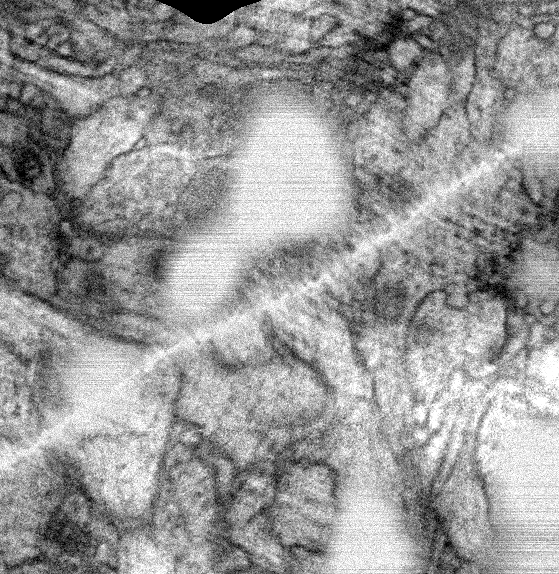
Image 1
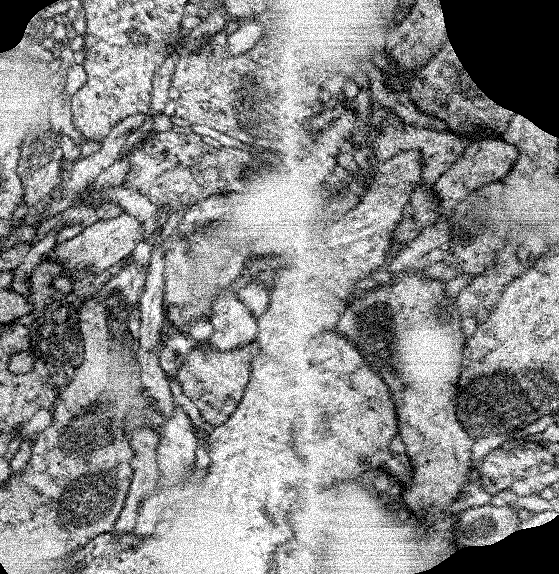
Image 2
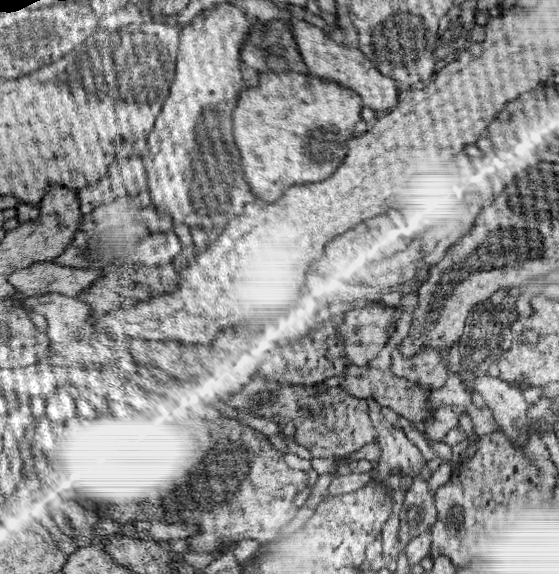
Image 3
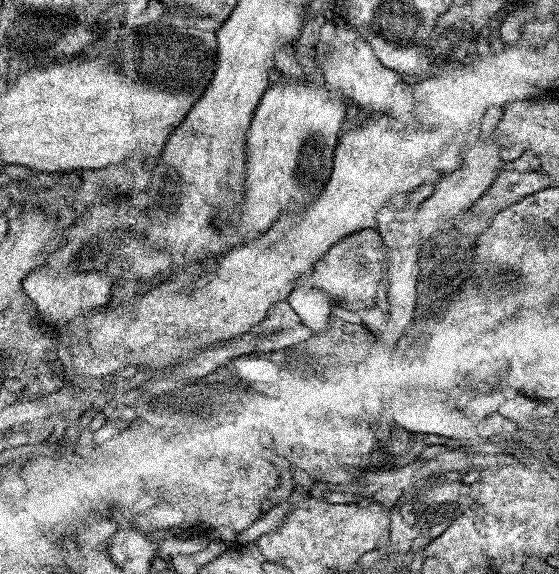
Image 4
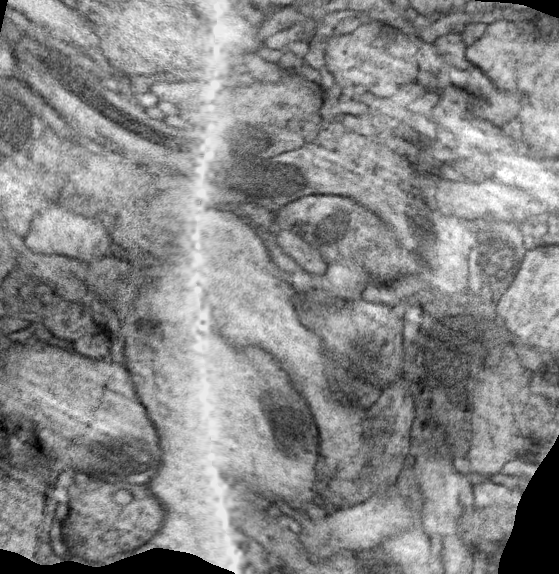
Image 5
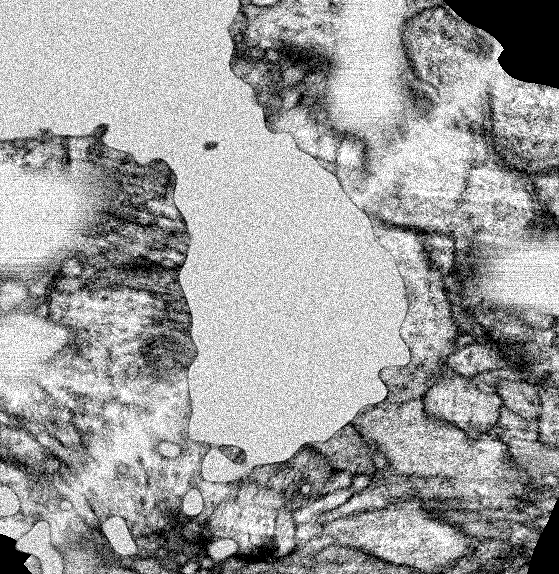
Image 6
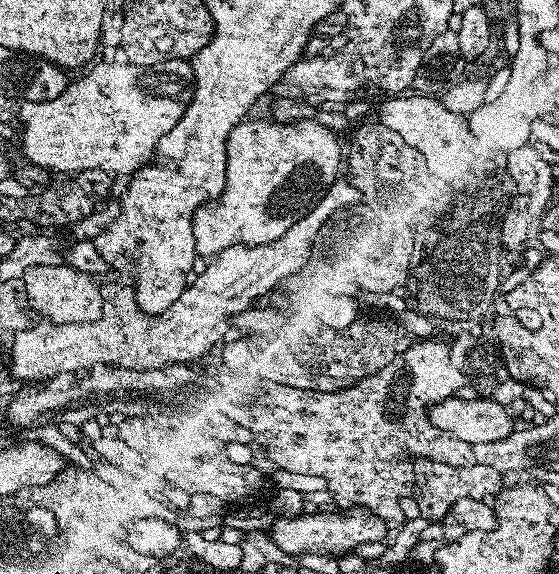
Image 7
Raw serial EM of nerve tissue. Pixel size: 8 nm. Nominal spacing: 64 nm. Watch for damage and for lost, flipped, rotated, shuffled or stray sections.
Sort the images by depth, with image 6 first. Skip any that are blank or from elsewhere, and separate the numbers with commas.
6, 1, 7, 5, 4, 2, 3

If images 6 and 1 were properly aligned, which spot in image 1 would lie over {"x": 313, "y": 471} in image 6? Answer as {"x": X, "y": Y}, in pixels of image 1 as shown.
{"x": 419, "y": 372}

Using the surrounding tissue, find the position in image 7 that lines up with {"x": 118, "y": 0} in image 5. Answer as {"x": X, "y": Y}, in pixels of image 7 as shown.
{"x": 48, "y": 520}

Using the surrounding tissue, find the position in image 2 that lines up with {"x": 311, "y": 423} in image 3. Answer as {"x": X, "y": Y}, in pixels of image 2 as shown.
{"x": 199, "y": 157}

